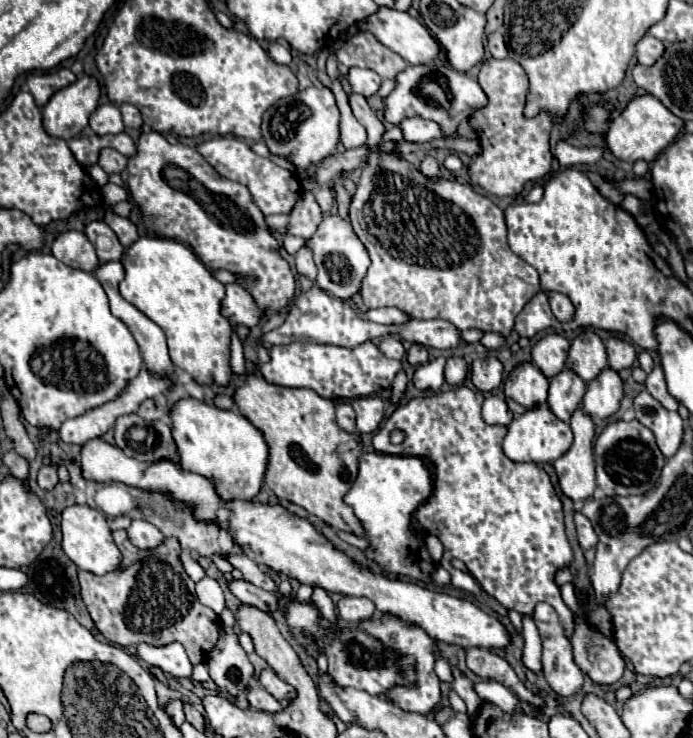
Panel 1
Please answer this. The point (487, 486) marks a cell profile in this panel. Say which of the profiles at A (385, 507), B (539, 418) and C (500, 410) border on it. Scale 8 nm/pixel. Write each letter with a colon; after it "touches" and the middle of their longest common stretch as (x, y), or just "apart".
A: touches (417, 458)
B: touches (513, 459)
C: touches (484, 419)

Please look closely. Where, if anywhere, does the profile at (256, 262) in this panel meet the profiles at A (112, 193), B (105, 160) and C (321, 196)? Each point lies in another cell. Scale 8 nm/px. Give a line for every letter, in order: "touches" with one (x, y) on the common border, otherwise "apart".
A: touches (129, 192)
B: touches (126, 165)
C: apart

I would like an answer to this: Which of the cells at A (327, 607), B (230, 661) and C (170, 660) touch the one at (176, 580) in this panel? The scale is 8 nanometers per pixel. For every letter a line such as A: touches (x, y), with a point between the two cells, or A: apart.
A: apart
B: touches (214, 644)
C: touches (166, 644)

